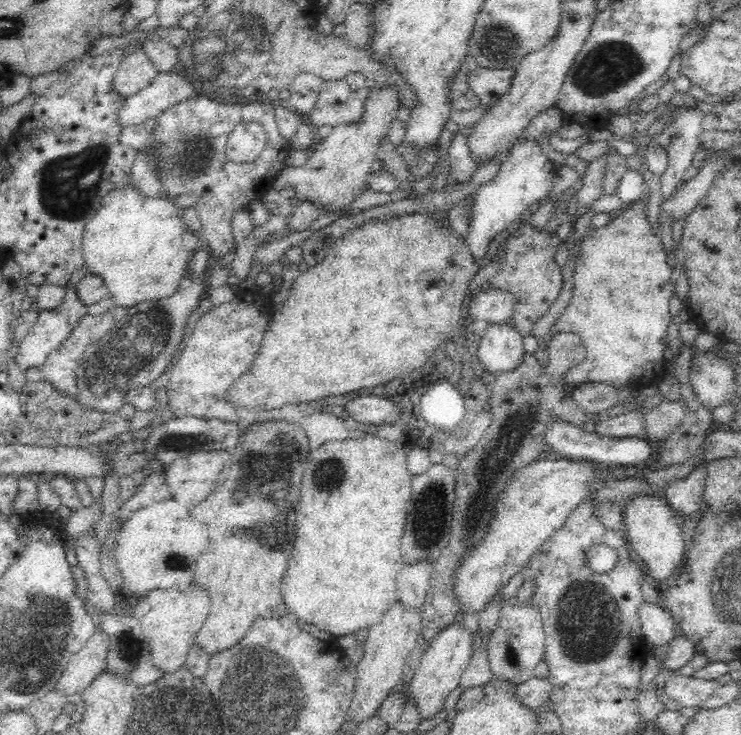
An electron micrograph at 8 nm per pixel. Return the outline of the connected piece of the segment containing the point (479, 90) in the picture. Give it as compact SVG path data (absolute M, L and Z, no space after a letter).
M479 66L468 72L468 85L478 96L480 105L494 105L510 90L515 67L489 69Z

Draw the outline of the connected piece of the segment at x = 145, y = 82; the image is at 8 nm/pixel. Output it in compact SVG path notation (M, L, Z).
M142 46L125 56L113 78L113 91L122 98L132 96L150 86L157 77L157 68L152 64Z

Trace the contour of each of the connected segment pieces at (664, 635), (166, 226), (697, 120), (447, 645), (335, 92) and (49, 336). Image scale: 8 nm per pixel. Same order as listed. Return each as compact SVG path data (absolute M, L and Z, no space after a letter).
M642 603L637 608L637 620L641 626L639 633L646 644L665 645L679 635L678 626L672 620L671 614L658 603Z
M126 183L111 190L101 207L85 224L82 257L88 271L100 275L114 299L114 307L127 310L144 302L158 301L178 290L182 277L189 273L191 251L183 246L187 229L177 202L163 196L142 197Z
M687 109L653 138L652 144L662 146L666 152L664 162L667 168L660 175L662 199L670 198L684 180L684 170L691 165L700 145L698 136L703 131L702 118L704 116L699 109Z
M456 622L449 624L429 642L420 666L407 687L408 698L416 706L422 719L429 719L442 710L448 693L459 686L463 670L468 668L472 658L473 635L475 634L470 633L464 625Z
M346 79L322 82L318 101L305 119L316 128L322 124L336 126L361 121L363 99L353 91Z
M66 286L66 298L56 308L56 310L39 311L37 322L30 328L28 335L20 340L18 353L15 357L17 366L24 372L28 368L41 369L52 350L58 348L61 342L70 337L72 330L77 326L78 322L87 315L87 307L82 303L74 286Z

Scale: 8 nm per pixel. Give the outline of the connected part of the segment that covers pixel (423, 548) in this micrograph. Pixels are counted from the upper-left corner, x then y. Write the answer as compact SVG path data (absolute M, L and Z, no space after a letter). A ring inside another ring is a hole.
M431 462L425 472L411 476L411 498L407 502L405 529L400 544L400 551L405 563L414 564L420 559L428 559L434 566L434 562L440 556L442 549L446 548L452 526L452 514L456 496L455 482L456 472L448 469L443 462L438 464Z

